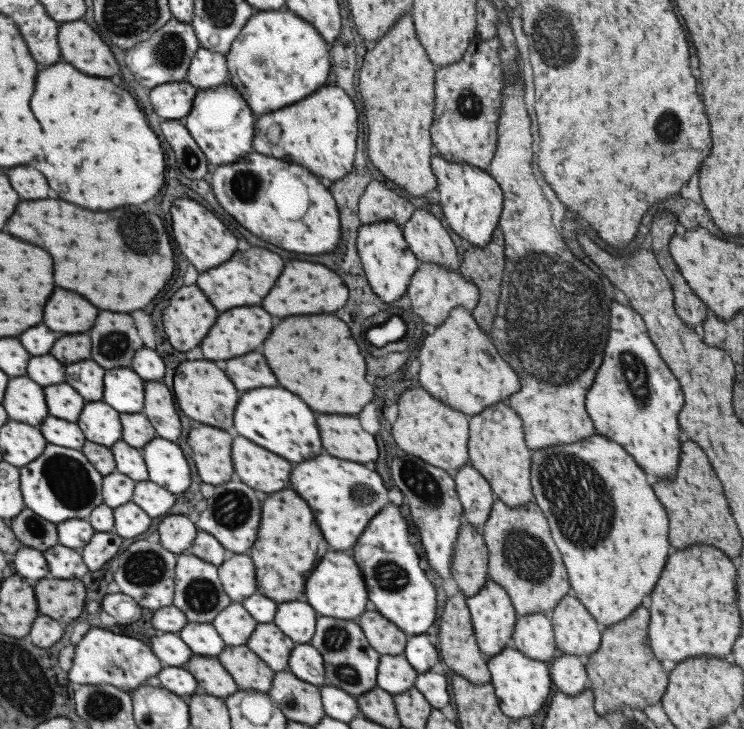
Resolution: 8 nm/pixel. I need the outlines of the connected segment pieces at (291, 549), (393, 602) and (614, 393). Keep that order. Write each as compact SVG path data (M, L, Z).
M293 490L273 492L261 504L261 524L257 530L257 540L249 550L249 556L255 564L257 592L276 603L297 600L303 594L307 576L325 552L327 544L321 538L309 506Z
M385 506L369 520L365 532L351 548L355 564L361 568L365 590L375 610L408 637L424 634L435 620L435 590L419 568L419 557L409 542L409 526L393 506Z
M607 302L611 332L603 362L585 396L585 411L593 423L594 434L603 435L623 447L643 474L668 480L677 471L679 440L683 440L677 420L684 401L682 390L659 358L639 314L629 305Z

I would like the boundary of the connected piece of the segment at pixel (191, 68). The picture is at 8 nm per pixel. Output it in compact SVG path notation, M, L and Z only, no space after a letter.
M199 48L191 57L185 78L197 89L215 88L226 80L227 72L224 55Z

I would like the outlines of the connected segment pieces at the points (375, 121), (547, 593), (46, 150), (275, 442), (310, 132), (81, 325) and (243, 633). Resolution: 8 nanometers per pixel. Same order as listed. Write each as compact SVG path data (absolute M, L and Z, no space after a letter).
M403 14L393 28L377 44L365 52L363 66L357 76L357 86L361 100L365 102L365 124L367 124L367 156L373 166L385 178L403 188L419 203L424 203L427 192L436 188L435 176L430 166L431 155L434 153L433 144L429 139L429 126L433 120L433 64L425 56L419 40L415 38L411 16Z
M495 496L481 533L488 552L488 576L505 590L513 609L516 610L516 615L529 615L533 611L540 611L548 615L563 595L571 593L562 558L547 528L547 520L533 500L529 500L524 506L509 508Z
M53 64L37 74L29 110L37 124L41 124L41 150L33 158L49 188L57 198L89 210L109 210L125 204L141 204L153 198L163 184L163 150L159 140L149 130L145 116L139 112L135 100L105 78L93 78L77 72L69 64Z
M255 388L241 394L233 412L233 426L239 436L289 462L301 462L321 454L313 412L295 394L283 388Z
M327 84L297 104L263 114L257 120L257 138L253 136L252 150L285 162L301 164L315 176L323 176L333 182L352 169L357 138L355 116L357 112L349 96L341 88Z
M55 288L43 308L43 324L55 332L83 332L93 326L97 308L75 292Z
M230 602L225 608L219 611L210 622L225 646L245 645L251 632L255 628L256 622L247 613L241 603Z

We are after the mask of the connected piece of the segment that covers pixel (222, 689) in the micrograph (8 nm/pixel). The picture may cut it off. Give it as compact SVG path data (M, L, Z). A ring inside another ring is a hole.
M191 656L185 669L199 684L198 688L203 688L205 694L221 696L223 699L237 692L232 676L217 662L217 658Z

